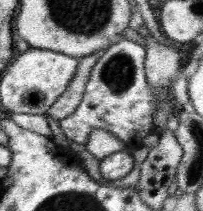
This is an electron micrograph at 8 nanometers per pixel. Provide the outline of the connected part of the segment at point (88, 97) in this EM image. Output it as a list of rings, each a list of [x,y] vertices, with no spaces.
[[[125,38],[118,39],[98,58],[92,67],[80,105],[68,117],[61,119],[60,129],[66,135],[68,141],[86,145],[88,136],[94,129],[104,129],[115,135],[130,150],[143,145],[142,140],[156,129],[153,115],[160,102],[170,99],[168,91],[163,87],[150,87],[145,76],[145,51],[146,48],[134,41]]]

